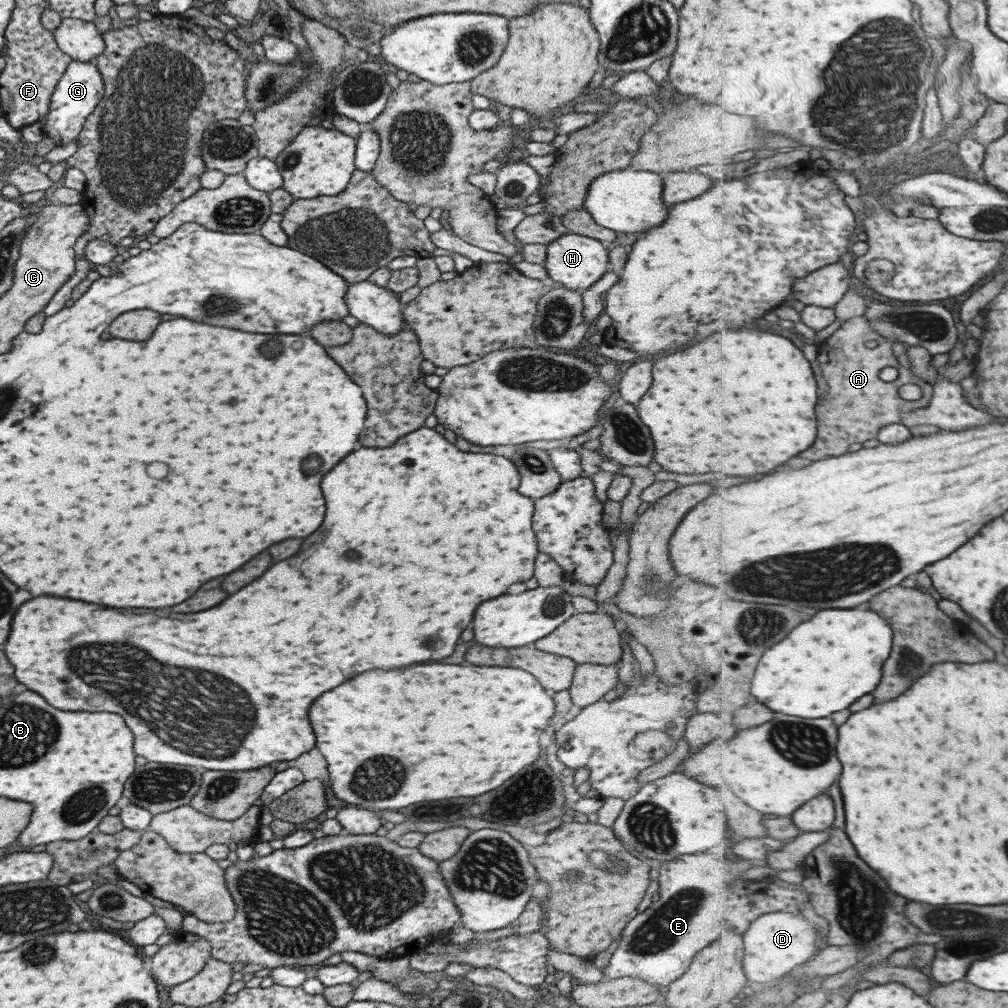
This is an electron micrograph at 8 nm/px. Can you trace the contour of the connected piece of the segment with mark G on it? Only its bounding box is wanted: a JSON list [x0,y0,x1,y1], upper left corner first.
[40,62,103,147]

